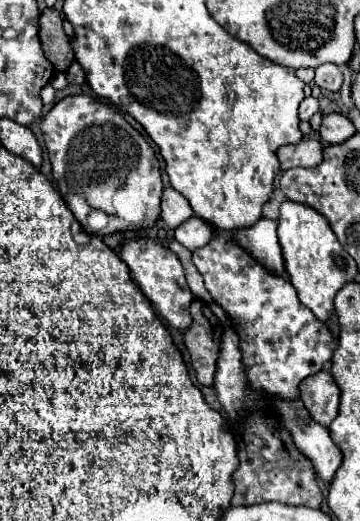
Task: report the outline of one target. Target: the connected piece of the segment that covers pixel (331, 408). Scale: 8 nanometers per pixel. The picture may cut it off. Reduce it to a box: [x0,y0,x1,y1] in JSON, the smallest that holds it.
[300,371,340,427]

